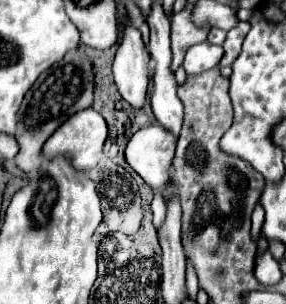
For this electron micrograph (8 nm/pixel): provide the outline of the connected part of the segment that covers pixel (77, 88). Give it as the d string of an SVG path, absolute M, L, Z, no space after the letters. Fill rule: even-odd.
M78 50L74 54L66 54L58 64L40 74L36 84L26 92L22 106L18 110L18 130L16 140L20 144L20 152L16 156L16 164L20 170L34 170L42 164L42 146L56 132L60 124L64 124L78 110L90 108L94 102L94 66L92 60Z

